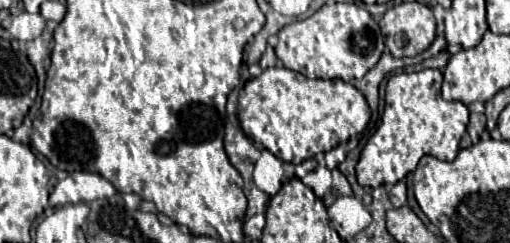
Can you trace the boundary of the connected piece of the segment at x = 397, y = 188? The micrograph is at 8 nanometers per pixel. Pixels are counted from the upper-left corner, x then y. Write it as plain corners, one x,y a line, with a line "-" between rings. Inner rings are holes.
397,182
391,190
389,190
389,200
393,202
395,208
401,208
407,204
407,192
405,192
405,182

